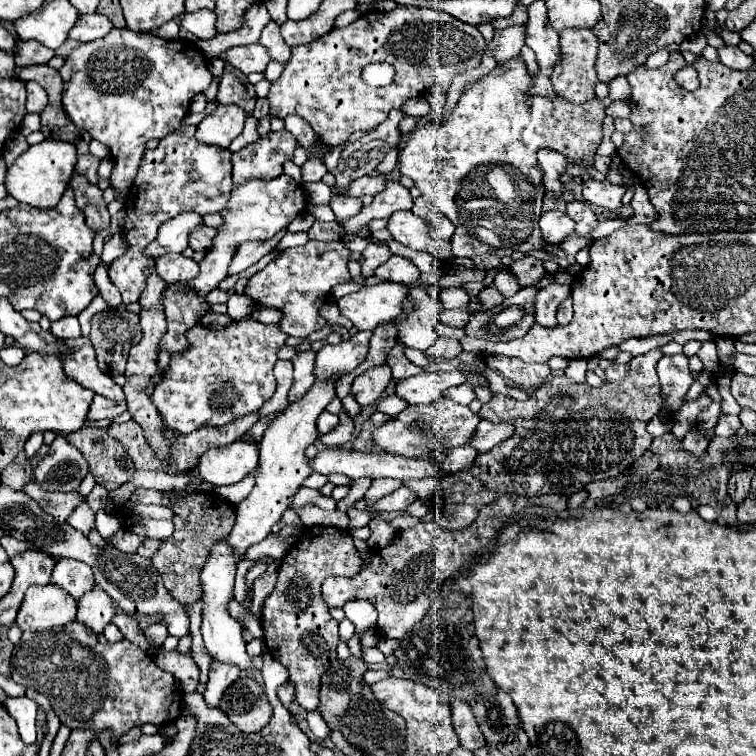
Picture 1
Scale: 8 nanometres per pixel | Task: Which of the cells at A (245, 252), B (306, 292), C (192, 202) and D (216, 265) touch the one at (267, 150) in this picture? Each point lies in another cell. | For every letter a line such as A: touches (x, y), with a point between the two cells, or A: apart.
A: apart
B: apart
C: touches (231, 170)
D: touches (258, 178)

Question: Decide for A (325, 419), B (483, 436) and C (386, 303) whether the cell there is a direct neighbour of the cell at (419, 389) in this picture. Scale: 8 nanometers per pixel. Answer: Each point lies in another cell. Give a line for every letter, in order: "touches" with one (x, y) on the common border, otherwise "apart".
A: apart
B: apart
C: apart

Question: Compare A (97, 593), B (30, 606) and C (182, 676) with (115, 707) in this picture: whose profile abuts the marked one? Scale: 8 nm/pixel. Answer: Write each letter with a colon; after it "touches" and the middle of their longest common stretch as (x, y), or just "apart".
A: touches (88, 626)
B: touches (49, 628)
C: touches (167, 672)

